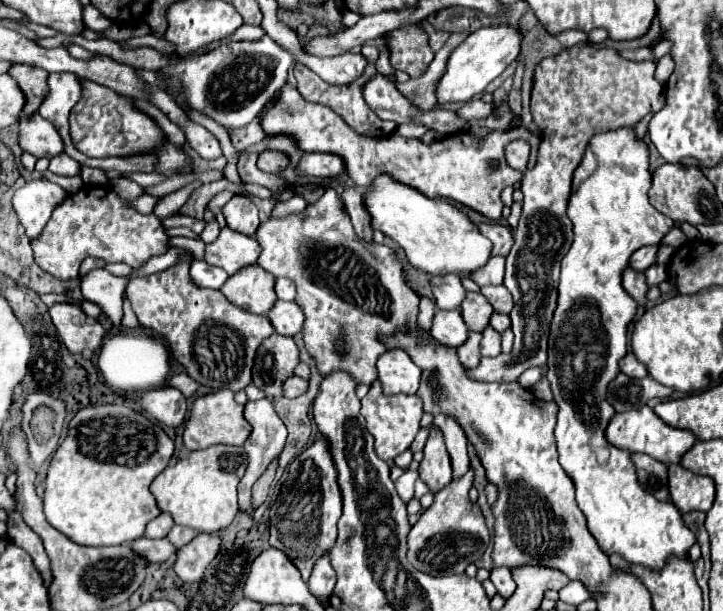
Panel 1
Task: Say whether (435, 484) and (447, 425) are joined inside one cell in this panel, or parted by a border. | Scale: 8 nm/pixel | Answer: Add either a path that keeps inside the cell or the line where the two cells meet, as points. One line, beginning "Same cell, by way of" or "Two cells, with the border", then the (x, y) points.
Two cells, with the border (437, 429), (442, 431), (445, 447), (447, 448), (449, 457), (451, 458), (452, 480)

